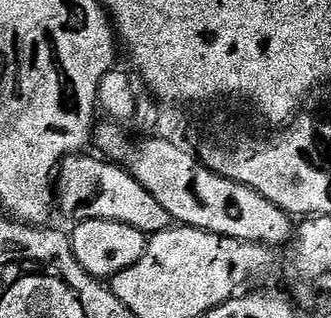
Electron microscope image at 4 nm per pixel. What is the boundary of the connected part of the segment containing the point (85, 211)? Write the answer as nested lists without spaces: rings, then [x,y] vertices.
[[[75,154],[67,156],[58,165],[56,173],[56,204],[68,215],[80,220],[107,220],[120,222],[124,226],[132,226],[136,230],[147,234],[162,232],[171,227],[172,219],[168,211],[164,210],[156,200],[133,177],[133,174],[121,164],[113,163],[101,155],[86,156]]]

